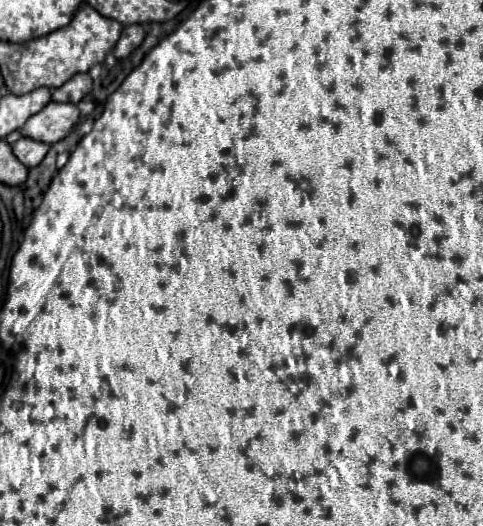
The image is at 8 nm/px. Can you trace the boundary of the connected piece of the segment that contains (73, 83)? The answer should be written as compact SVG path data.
M80 73L80 75L74 75L62 87L52 89L52 101L56 101L56 103L74 103L76 105L90 91L92 91L92 79L88 77L88 73Z

